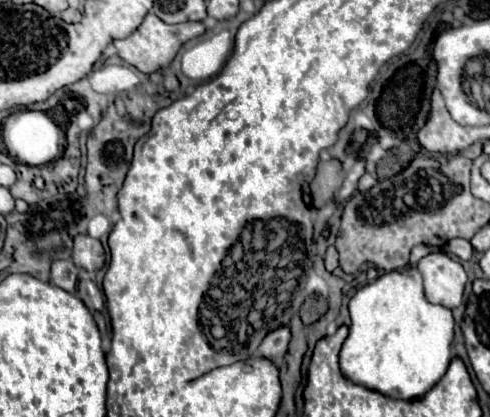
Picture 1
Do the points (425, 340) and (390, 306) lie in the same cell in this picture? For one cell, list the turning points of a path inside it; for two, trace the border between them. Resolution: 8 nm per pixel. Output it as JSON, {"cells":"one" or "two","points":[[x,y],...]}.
{"cells":"one","points":[[409,326]]}

